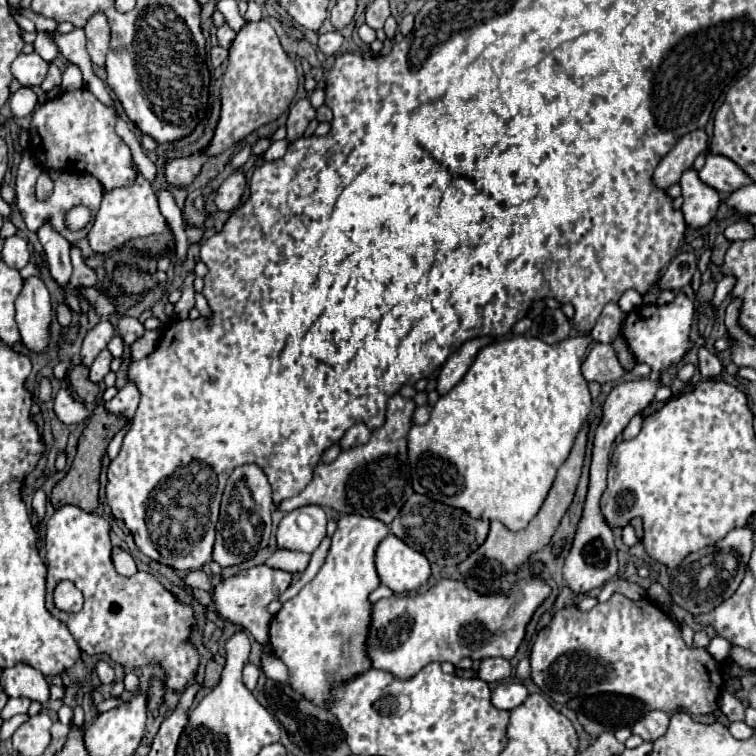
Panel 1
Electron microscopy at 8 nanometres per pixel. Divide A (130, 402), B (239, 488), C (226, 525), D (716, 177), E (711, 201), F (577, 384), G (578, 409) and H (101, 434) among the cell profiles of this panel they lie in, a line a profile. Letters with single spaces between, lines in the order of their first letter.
A
B C
D
E
F G
H

